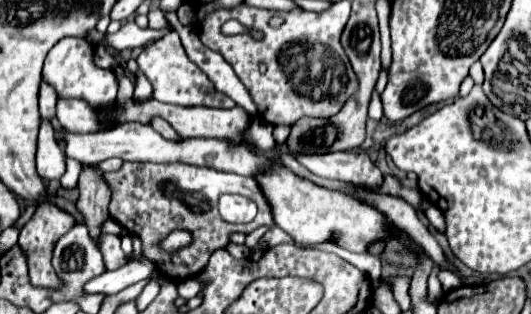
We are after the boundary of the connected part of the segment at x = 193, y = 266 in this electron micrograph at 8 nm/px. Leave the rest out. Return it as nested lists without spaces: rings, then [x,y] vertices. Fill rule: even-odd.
[[[124,163],[120,171],[106,173],[106,181],[112,189],[110,201],[110,217],[116,219],[128,233],[142,239],[144,255],[152,259],[162,273],[166,273],[172,281],[184,281],[202,271],[206,267],[206,259],[214,249],[228,245],[228,235],[232,231],[250,233],[262,225],[274,227],[274,217],[270,211],[270,203],[258,181],[254,177],[240,177],[234,173],[222,173],[206,167],[194,167],[184,163],[172,165],[156,165],[156,163]],[[222,193],[238,193],[252,199],[258,205],[258,215],[254,221],[246,225],[232,225],[220,219],[218,215],[218,197]],[[172,229],[188,229],[194,237],[190,247],[180,249],[172,257],[158,251],[156,243],[168,235]]]

